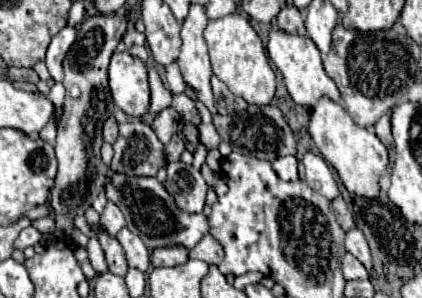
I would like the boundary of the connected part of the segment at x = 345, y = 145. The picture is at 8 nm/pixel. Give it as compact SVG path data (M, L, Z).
M320 98L316 106L310 110L310 126L308 132L318 146L320 154L328 164L332 164L344 182L346 190L364 198L374 198L378 196L378 178L380 174L388 168L388 150L386 146L378 140L378 136L368 130L358 126L348 112L344 110L342 104L330 100L330 98Z

